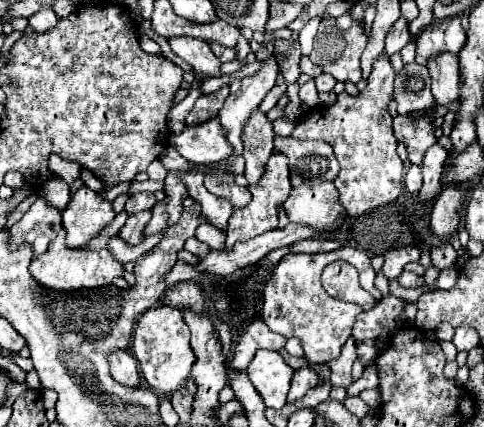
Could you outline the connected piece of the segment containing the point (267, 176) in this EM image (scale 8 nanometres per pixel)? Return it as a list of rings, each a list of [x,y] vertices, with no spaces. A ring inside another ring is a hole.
[[[272,153],[270,161],[266,163],[266,171],[258,187],[248,187],[252,193],[252,201],[244,209],[236,209],[228,221],[228,231],[226,231],[226,249],[232,249],[234,243],[238,241],[248,241],[264,231],[276,229],[278,227],[278,209],[290,195],[290,173],[288,173],[288,161],[280,153]]]

